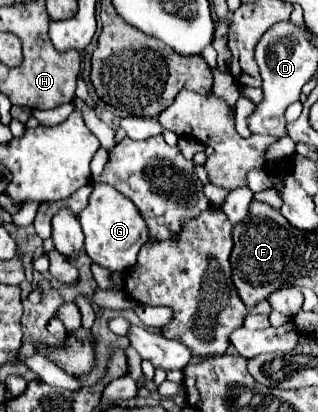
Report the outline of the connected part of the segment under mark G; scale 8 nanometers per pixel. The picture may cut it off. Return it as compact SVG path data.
M93 185L89 205L81 211L79 219L85 233L85 251L93 263L117 273L133 269L139 249L149 241L149 229L129 197L125 197L111 185Z

